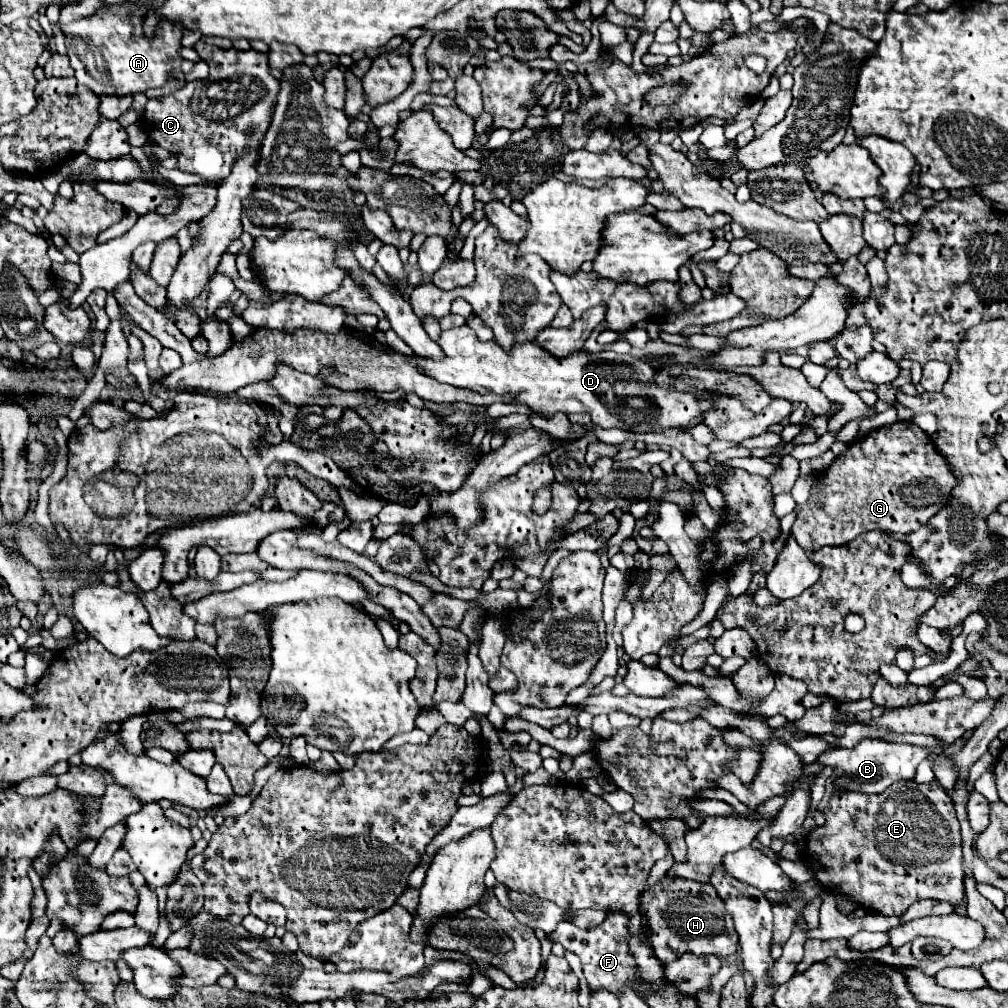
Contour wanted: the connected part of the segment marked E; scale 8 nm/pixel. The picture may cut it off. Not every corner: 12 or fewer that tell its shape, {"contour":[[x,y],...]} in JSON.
{"contour":[[939,782],[833,794],[803,860],[883,916],[965,904]]}

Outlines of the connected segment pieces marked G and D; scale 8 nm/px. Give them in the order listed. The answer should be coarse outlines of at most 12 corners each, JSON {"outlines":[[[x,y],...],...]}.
{"outlines":[[[917,424],[851,442],[791,536],[807,554],[909,534],[957,480]],[[443,330],[441,362],[411,366],[455,388],[511,394],[537,414],[589,412],[639,434],[701,418],[631,354],[505,352]]]}

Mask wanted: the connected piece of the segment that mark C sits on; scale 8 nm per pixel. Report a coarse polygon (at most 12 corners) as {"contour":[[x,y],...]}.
{"contour":[[193,50],[205,80],[147,102],[147,136],[221,182],[263,140],[279,80],[257,50]]}

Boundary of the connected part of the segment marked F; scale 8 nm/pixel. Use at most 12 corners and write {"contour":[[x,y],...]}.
{"contour":[[627,914],[549,938],[583,962],[591,988],[633,986]]}

